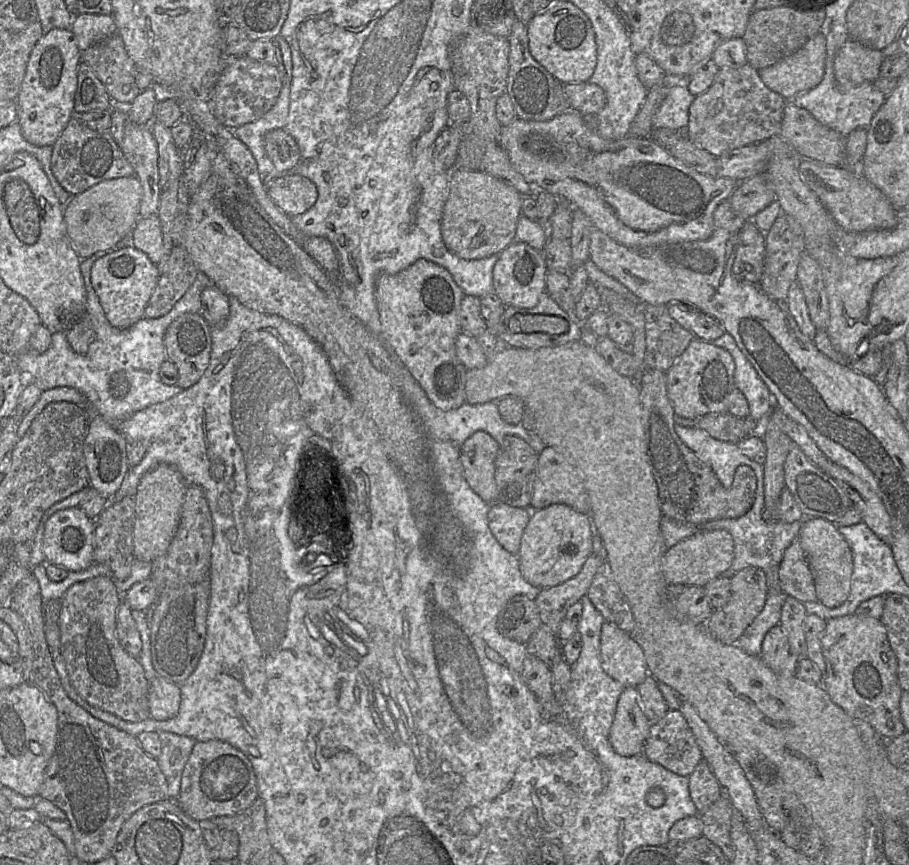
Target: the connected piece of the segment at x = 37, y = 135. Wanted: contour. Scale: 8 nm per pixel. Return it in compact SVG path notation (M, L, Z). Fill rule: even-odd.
M54 28L32 49L16 99L17 121L23 137L35 146L53 146L74 114L80 50L70 29Z

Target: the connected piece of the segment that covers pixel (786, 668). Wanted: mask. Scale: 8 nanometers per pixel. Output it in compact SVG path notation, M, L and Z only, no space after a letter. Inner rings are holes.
M773 626L765 634L760 658L775 673L782 676L794 675L797 659L790 651L788 637L781 626Z

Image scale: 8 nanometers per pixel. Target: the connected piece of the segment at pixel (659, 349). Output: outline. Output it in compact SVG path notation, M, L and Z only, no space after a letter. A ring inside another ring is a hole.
M644 305L643 313L645 366L666 372L695 337L669 315L666 305Z

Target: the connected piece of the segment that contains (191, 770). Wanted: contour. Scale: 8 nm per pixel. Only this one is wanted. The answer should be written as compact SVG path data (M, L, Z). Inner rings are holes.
M225 741L195 743L184 766L179 795L175 799L190 818L199 822L233 816L249 808L257 798L257 778L247 756Z

